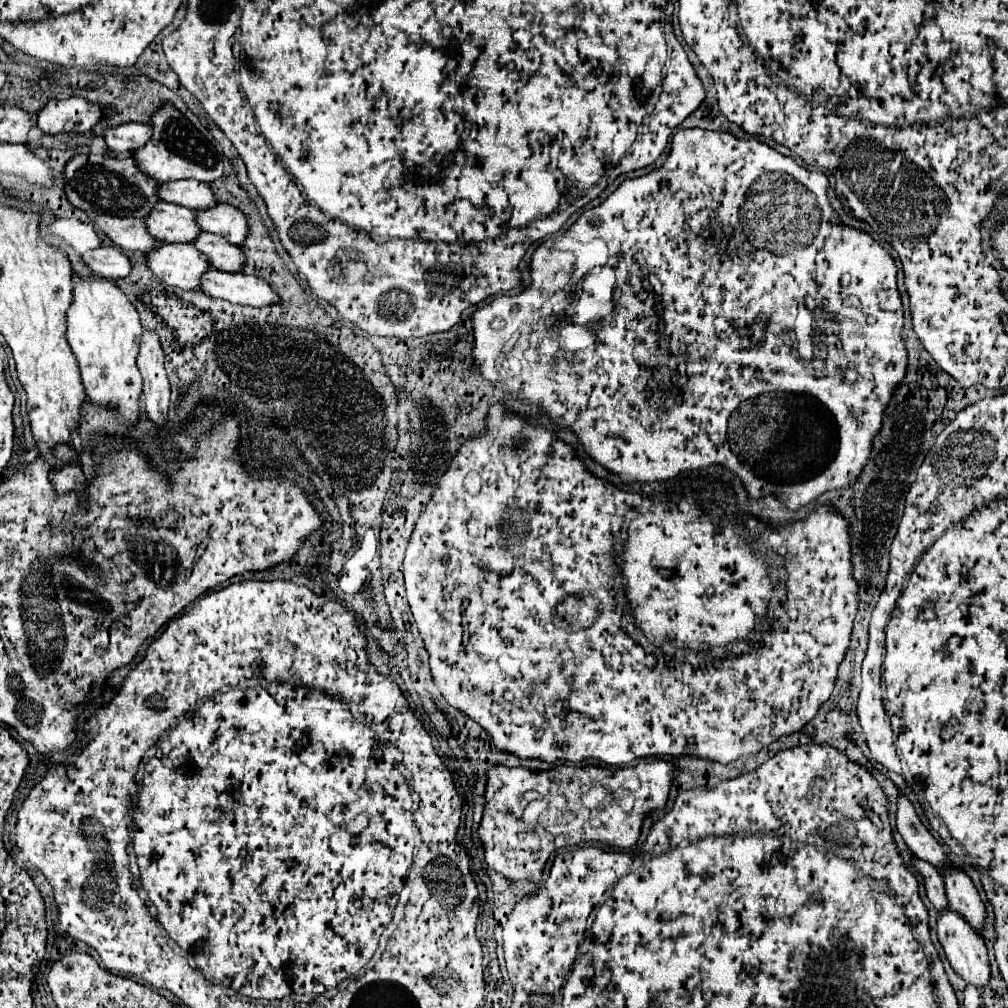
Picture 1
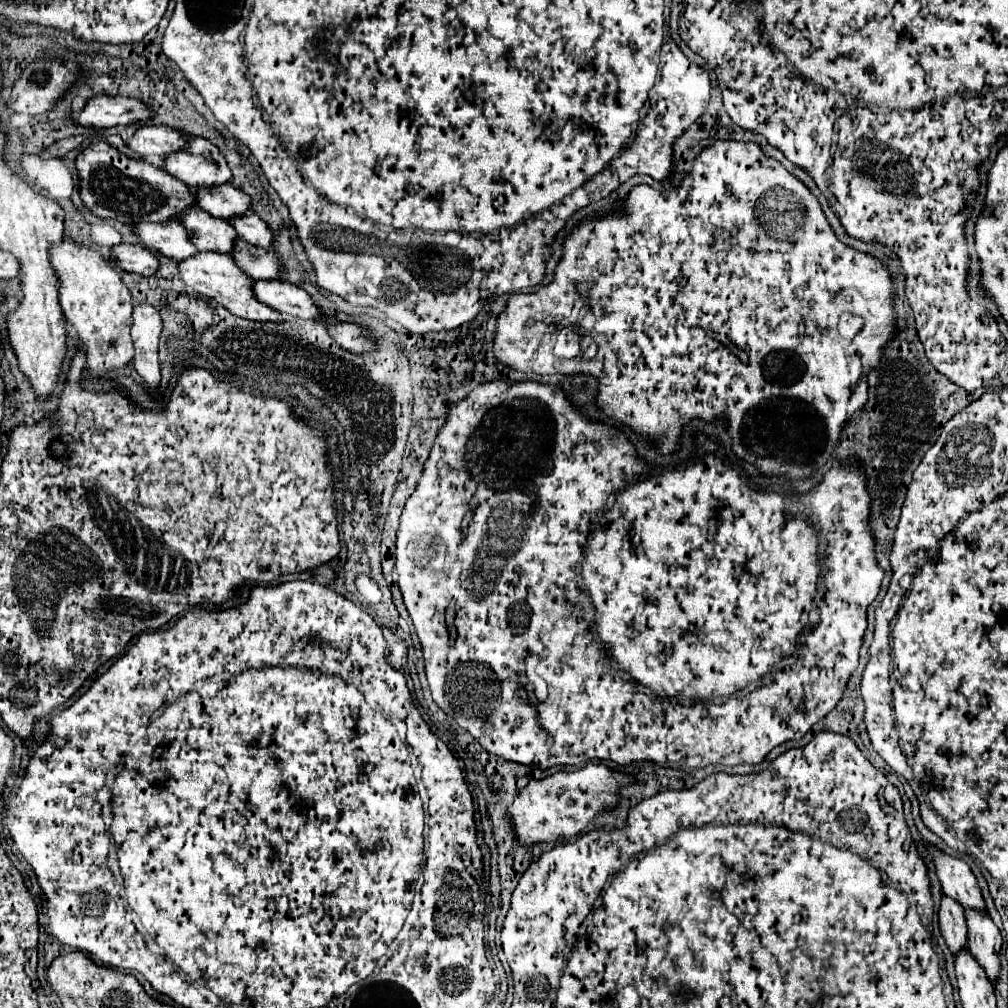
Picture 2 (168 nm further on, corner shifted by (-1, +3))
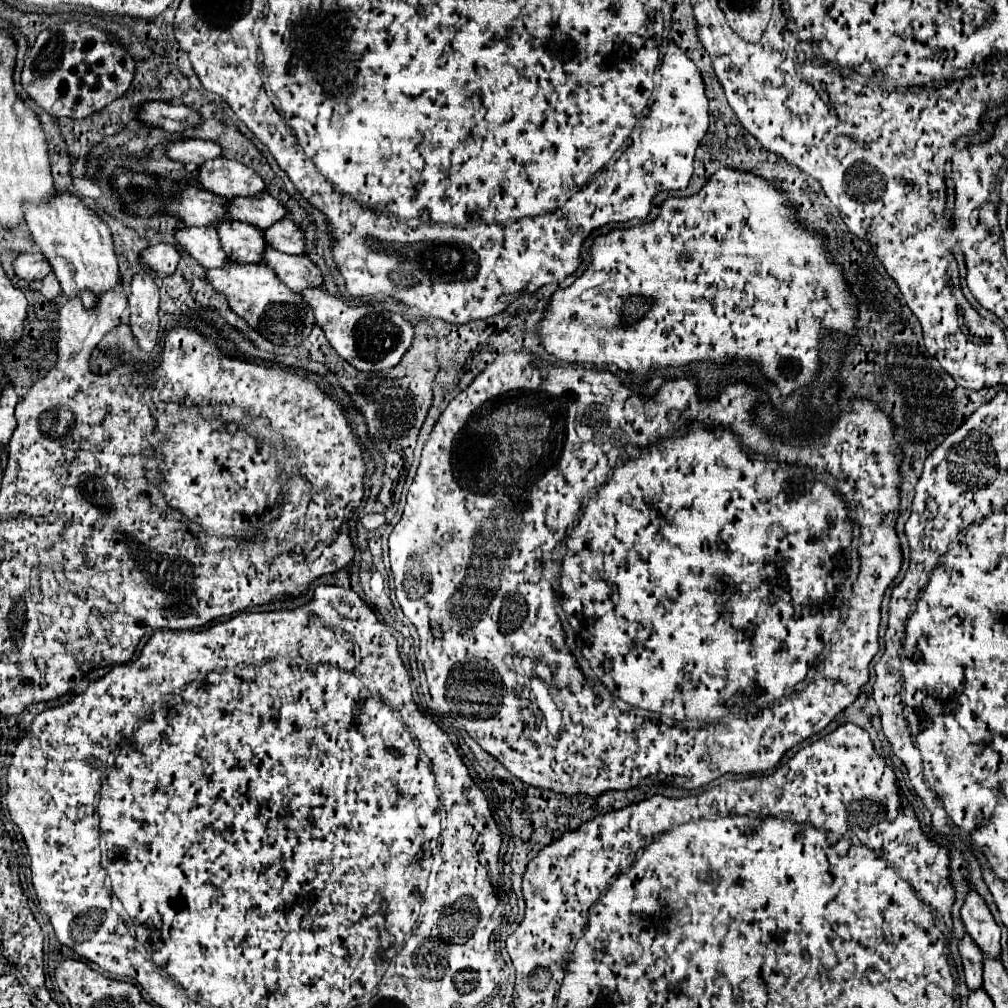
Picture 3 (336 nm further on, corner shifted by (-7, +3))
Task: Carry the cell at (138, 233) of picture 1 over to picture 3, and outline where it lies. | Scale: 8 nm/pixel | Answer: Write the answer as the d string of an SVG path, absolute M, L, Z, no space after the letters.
M183 226L175 230L175 240L191 258L195 258L205 268L217 268L227 260L221 244L217 244L217 232L213 230L213 226Z

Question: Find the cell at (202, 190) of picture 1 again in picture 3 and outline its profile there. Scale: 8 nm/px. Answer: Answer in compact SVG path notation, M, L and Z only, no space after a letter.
M267 192L255 194L255 196L237 196L229 200L229 206L225 210L227 220L239 220L247 222L251 226L257 226L261 230L269 228L277 220L285 216L285 208Z

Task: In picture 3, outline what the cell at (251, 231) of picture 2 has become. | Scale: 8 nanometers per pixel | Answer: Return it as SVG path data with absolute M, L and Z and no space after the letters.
M281 218L265 230L265 244L285 254L303 254L303 232L291 220Z

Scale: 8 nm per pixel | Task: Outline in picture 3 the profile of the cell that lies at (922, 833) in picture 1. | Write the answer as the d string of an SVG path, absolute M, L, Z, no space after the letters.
M971 884L961 906L961 920L965 924L965 930L987 956L997 956L1001 952L1001 928L995 922L983 896Z

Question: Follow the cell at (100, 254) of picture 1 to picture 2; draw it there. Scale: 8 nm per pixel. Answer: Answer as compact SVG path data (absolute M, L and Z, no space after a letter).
M119 244L113 246L113 258L117 266L125 272L135 272L141 276L153 276L159 270L159 260L147 246L141 244Z

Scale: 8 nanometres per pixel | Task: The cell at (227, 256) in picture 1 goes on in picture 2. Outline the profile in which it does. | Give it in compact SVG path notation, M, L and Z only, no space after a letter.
M243 240L235 242L231 256L253 280L277 280L283 268L281 256L275 250L263 250Z

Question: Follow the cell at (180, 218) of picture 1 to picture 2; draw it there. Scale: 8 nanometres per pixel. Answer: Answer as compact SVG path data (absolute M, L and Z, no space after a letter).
M193 206L187 214L181 216L179 222L187 228L191 242L199 248L199 252L229 254L235 246L235 240L239 238L231 222L213 218L199 206Z

